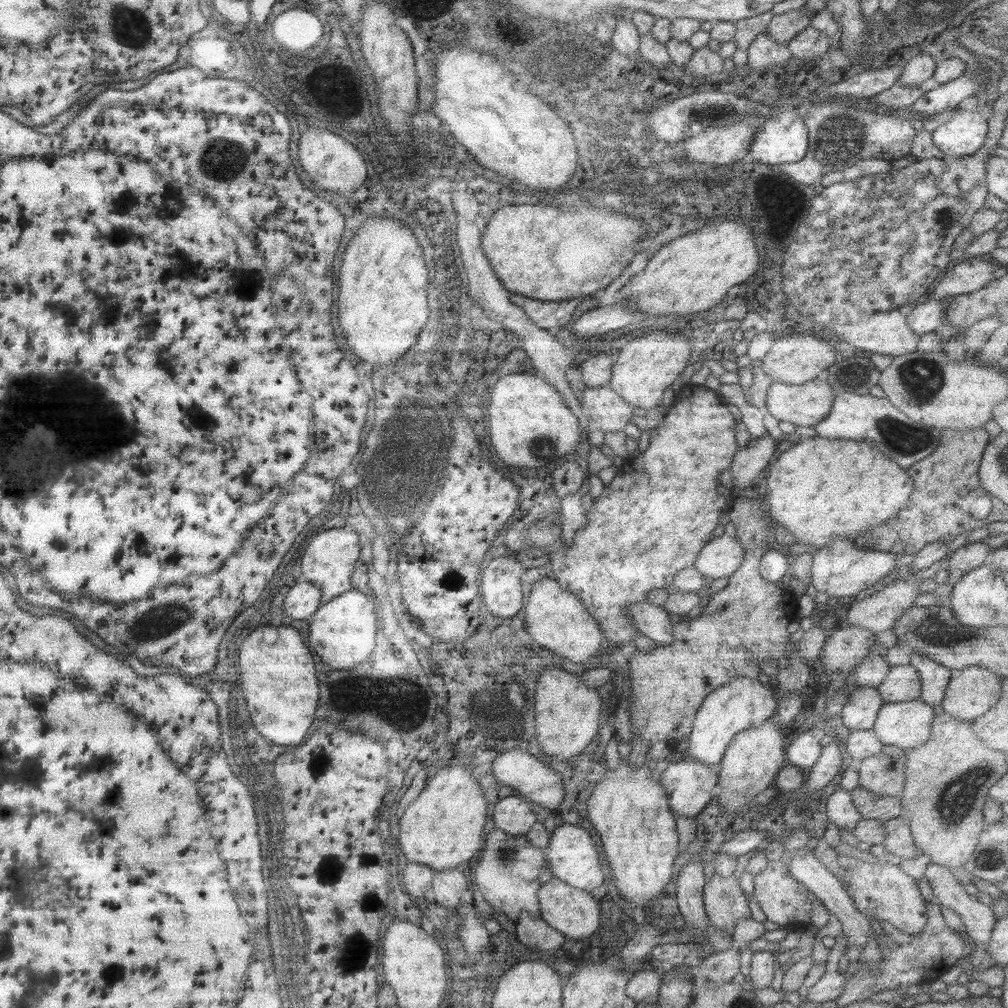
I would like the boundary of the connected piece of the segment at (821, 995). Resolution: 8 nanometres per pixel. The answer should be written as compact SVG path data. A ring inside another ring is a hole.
M833 948L826 959L823 975L807 990L806 1001L823 1003L833 1001L843 992L845 986L844 974L837 971L837 964L833 964Z

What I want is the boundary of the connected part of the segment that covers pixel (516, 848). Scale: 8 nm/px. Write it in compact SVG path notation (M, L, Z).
M495 828L485 836L473 876L471 888L477 889L481 898L491 906L495 913L501 912L509 921L516 922L519 913L525 912L533 919L540 919L537 890L540 883L537 877L545 862L541 849L529 844L525 835L509 836L502 830Z

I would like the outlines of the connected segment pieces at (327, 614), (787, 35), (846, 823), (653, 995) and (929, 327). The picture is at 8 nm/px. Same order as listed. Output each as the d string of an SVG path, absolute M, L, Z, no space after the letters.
M347 590L345 594L317 608L317 612L311 616L307 644L325 664L329 664L329 668L347 670L361 664L369 656L375 640L375 630L377 628L371 600L359 590Z
M805 7L773 15L766 24L767 37L786 46L793 37L808 27L810 18L804 15L803 9Z
M837 789L826 798L824 813L829 823L849 832L861 819L860 813L853 806L850 793L843 789Z
M662 968L636 971L627 981L625 994L635 1003L655 1004L661 985Z
M930 297L919 305L914 304L913 309L906 316L907 326L917 336L933 332L937 326L943 323L944 306L945 301Z

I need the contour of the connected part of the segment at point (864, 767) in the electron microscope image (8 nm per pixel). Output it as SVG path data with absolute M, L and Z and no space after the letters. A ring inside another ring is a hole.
M885 746L877 754L868 756L855 764L858 774L858 785L878 798L886 796L898 796L904 783L904 764L906 758L902 749L892 746Z

